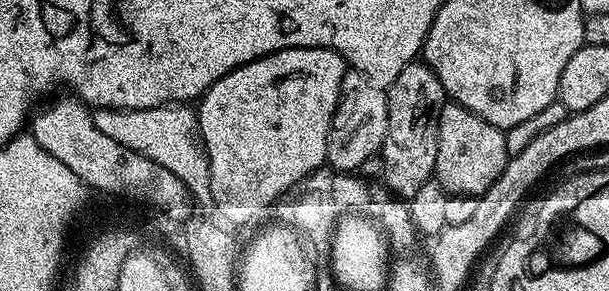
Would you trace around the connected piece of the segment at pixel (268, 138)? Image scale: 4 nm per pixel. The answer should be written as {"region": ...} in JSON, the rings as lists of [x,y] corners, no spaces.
{"region":[[[288,47],[282,51],[273,51],[261,59],[245,63],[237,67],[231,73],[219,77],[215,85],[211,85],[205,94],[201,96],[195,107],[199,139],[203,144],[205,156],[209,158],[209,176],[211,177],[211,193],[213,194],[213,206],[216,214],[221,214],[222,220],[233,223],[245,223],[253,219],[264,207],[269,207],[284,191],[292,192],[302,180],[316,171],[326,162],[328,153],[329,130],[332,127],[332,117],[336,111],[336,105],[340,101],[341,82],[344,79],[347,64],[340,53],[329,47]]]}

